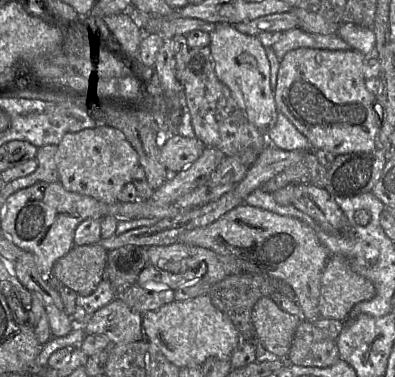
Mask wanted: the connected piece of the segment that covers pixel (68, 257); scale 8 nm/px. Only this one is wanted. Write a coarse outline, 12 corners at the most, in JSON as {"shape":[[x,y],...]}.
{"shape":[[99,244],[74,246],[51,276],[78,295],[90,295],[105,277]]}

